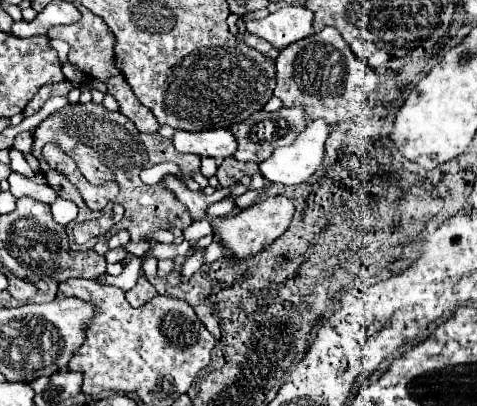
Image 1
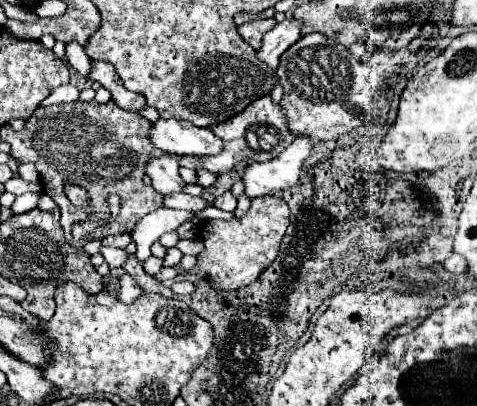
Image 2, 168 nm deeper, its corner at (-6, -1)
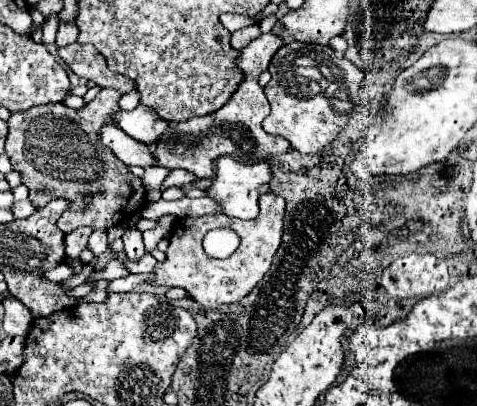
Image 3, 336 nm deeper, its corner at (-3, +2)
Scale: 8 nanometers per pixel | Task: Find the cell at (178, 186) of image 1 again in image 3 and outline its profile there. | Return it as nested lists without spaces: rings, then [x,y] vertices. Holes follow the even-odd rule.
[[[103,124],[101,126],[101,142],[119,158],[123,164],[133,164],[133,166],[153,166],[153,154],[143,142],[137,142],[129,138],[123,130],[119,130],[113,124]]]

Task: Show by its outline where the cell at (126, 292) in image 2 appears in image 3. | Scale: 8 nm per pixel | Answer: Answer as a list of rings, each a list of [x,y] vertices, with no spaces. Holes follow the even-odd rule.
[[[99,280],[99,282],[95,284],[93,292],[89,292],[89,294],[83,296],[83,298],[79,298],[79,302],[103,302],[103,298],[107,296],[105,286],[107,286],[107,282],[101,282],[101,280]]]

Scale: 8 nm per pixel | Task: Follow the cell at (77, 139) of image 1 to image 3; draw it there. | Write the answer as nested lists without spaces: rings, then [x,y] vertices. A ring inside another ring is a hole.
[[[101,88],[99,94],[95,96],[95,100],[85,104],[85,108],[81,108],[81,110],[71,110],[65,104],[33,106],[25,112],[11,112],[11,116],[7,120],[9,132],[5,138],[5,152],[11,158],[13,170],[17,170],[21,174],[21,182],[29,188],[29,200],[33,202],[33,206],[39,210],[49,200],[57,200],[57,198],[65,198],[71,204],[63,212],[63,216],[57,220],[59,230],[65,234],[79,226],[107,230],[111,226],[123,224],[123,220],[131,218],[137,210],[141,210],[141,206],[145,202],[145,188],[143,188],[141,180],[137,176],[133,176],[123,162],[117,162],[117,158],[113,158],[113,154],[109,154],[109,150],[105,150],[105,146],[101,146],[101,140],[97,138],[97,134],[101,134],[101,126],[105,122],[113,122],[109,118],[109,114],[115,114],[119,110],[119,104],[117,104],[119,96],[121,96],[121,92],[117,92],[117,90]],[[85,190],[103,190],[103,194],[93,196],[85,204],[85,198],[81,198],[81,194]]]

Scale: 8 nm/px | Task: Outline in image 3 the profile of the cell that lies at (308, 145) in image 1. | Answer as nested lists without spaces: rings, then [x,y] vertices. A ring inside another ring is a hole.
[[[223,156],[217,160],[215,166],[215,180],[213,184],[205,190],[205,194],[219,206],[221,214],[231,216],[231,218],[241,218],[241,220],[253,220],[259,214],[259,186],[267,184],[271,180],[271,170],[265,162],[259,164],[241,164],[229,156]]]

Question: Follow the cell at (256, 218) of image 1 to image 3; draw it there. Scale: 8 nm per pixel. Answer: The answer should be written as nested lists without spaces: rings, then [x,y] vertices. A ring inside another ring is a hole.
[[[273,192],[259,196],[259,216],[255,220],[237,220],[223,214],[207,214],[199,218],[179,218],[173,224],[169,246],[165,250],[165,260],[157,262],[153,268],[153,286],[179,286],[203,308],[217,308],[223,304],[233,304],[237,298],[247,296],[257,282],[267,274],[271,260],[281,244],[285,218],[285,200]],[[213,228],[231,228],[239,234],[241,246],[225,260],[211,260],[201,242],[203,236]]]

